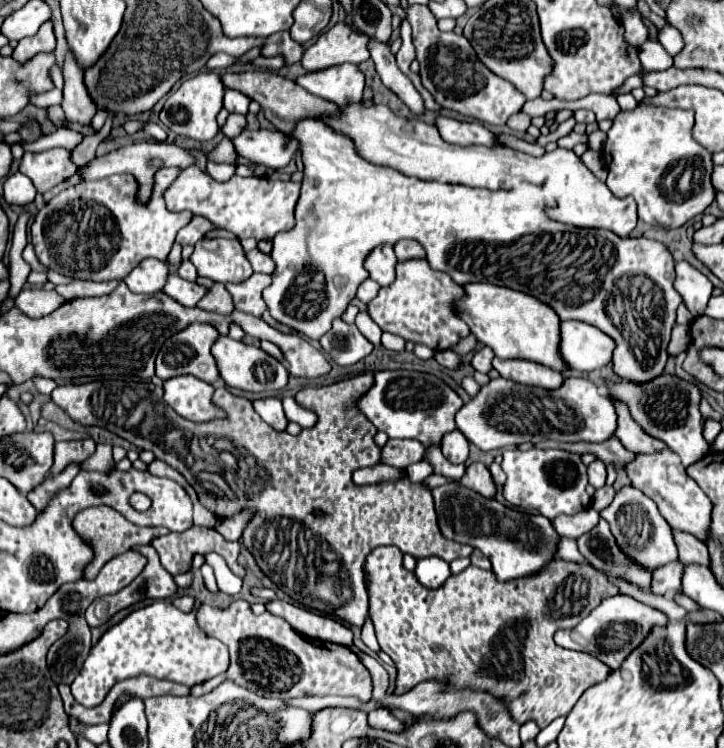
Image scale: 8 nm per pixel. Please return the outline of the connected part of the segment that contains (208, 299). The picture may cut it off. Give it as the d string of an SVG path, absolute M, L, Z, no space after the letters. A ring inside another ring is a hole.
M214 284L206 292L206 296L198 302L198 308L208 310L208 312L218 312L218 314L230 314L234 310L234 304L232 304L232 296L226 290L226 286Z

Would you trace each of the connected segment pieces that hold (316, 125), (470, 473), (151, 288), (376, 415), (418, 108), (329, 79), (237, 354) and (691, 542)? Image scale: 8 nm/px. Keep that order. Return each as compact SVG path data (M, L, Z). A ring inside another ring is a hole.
M308 118L300 120L294 126L294 130L288 134L288 138L298 140L298 150L300 150L300 156L302 156L302 162L304 162L304 182L302 182L302 194L300 194L300 200L298 200L298 206L296 206L296 226L290 232L276 234L276 238L272 240L274 248L272 248L270 256L276 262L276 270L272 274L272 284L264 290L264 302L266 302L266 306L268 306L268 310L270 310L274 320L278 320L278 322L302 332L304 336L308 336L312 340L320 340L330 330L332 320L342 316L342 312L346 310L350 300L356 296L356 288L368 278L368 272L364 270L366 256L376 246L380 246L384 242L396 244L398 240L410 238L410 240L418 240L424 246L426 260L430 262L430 266L434 270L446 272L460 286L470 284L470 282L488 282L488 284L520 290L520 292L530 294L530 296L538 298L540 302L548 304L560 316L560 320L582 320L586 324L592 324L592 326L600 328L604 334L612 336L614 344L616 344L616 348L612 352L612 370L614 370L614 374L620 380L636 382L636 384L652 382L652 378L658 378L664 372L664 366L666 366L666 360L668 360L666 348L668 348L670 332L672 332L672 326L674 326L674 320L676 320L676 308L682 302L680 294L676 294L676 290L672 286L674 284L674 258L672 258L672 254L668 252L668 248L664 244L660 244L656 240L648 240L648 238L620 238L620 236L616 236L610 230L576 228L576 226L570 226L570 224L562 224L562 222L550 220L548 214L546 214L546 208L552 208L554 202L548 202L542 196L542 188L532 186L532 184L520 182L520 184L516 184L510 190L482 190L482 188L468 188L468 186L462 186L462 184L442 184L442 182L424 182L420 178L408 178L406 174L400 174L400 170L392 170L390 166L376 166L376 164L360 158L354 152L354 144L348 138L344 138L342 134L332 132L320 120L312 120L312 118L310 120ZM316 302L320 306L324 306L318 312L318 316L316 316Z
M478 462L470 464L464 478L462 478L462 484L468 488L474 488L476 492L480 492L486 498L494 498L496 488L494 488L492 476L484 464L478 464Z
M146 258L124 278L124 282L136 294L154 294L162 290L166 278L168 278L168 264Z
M378 370L374 372L374 384L372 388L356 402L358 410L382 432L386 432L390 438L414 438L424 444L424 448L440 446L444 434L456 430L454 416L462 408L460 396L446 386L446 382L434 374L416 372L416 370Z
M370 38L368 50L370 50L370 58L376 64L376 72L382 80L382 84L386 88L390 88L414 114L420 114L424 110L422 98L420 98L420 94L416 94L416 88L412 86L408 76L402 74L400 68L396 66L396 58L394 58L390 46Z
M352 64L332 66L328 70L304 74L296 82L310 94L336 102L340 106L348 98L354 102L360 102L362 90L364 90L364 74L360 72L358 66L352 66Z
M218 336L218 340L212 346L212 356L216 360L220 378L224 378L228 386L234 386L246 392L266 392L266 390L280 390L288 384L286 368L276 358L266 354L262 348L236 342L228 336Z
M672 530L678 554L680 554L680 562L684 564L704 564L708 566L708 550L706 544L700 542L694 534L682 532L682 530Z

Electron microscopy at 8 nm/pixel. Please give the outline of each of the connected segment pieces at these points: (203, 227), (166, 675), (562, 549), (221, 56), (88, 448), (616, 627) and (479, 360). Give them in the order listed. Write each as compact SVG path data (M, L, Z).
M194 216L190 220L188 226L184 226L178 236L176 236L176 242L186 246L186 244L196 244L198 240L202 240L210 230L216 230L216 226L212 226L212 222L208 222L206 218L200 218L200 216Z
M158 600L150 606L138 608L122 622L108 628L96 646L92 646L80 674L72 682L72 696L86 708L102 704L110 688L138 674L170 680L186 686L206 682L222 672L230 664L228 648L220 640L206 636L196 622L196 612L180 612L172 602Z
M560 536L556 556L562 556L562 560L568 560L568 562L584 562L584 556L580 554L580 550L576 546L576 540L564 538L564 536Z
M217 53L212 56L206 63L206 67L214 69L227 69L237 62L237 57L227 55L225 53Z
M91 437L84 440L70 440L70 442L56 442L56 456L54 456L54 466L50 474L58 474L64 470L70 462L82 464L88 460L96 449L96 443Z
M616 594L610 598L604 598L602 604L598 608L594 608L578 626L574 626L570 630L558 630L554 634L554 642L568 650L592 654L594 658L604 662L610 670L618 670L622 666L622 662L626 660L626 656L634 648L640 646L640 642L648 636L648 632L656 624L660 624L660 626L668 624L668 618L660 610L650 608L630 596Z
M480 348L480 350L476 350L476 352L472 354L470 364L474 366L474 370L486 374L486 372L492 368L492 358L494 358L494 352L492 352L490 348Z

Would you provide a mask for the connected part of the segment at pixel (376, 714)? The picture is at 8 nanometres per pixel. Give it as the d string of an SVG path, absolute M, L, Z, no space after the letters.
M378 708L372 710L368 714L368 722L374 728L382 728L382 730L392 730L392 732L400 732L404 728L404 724L388 710L388 708Z

